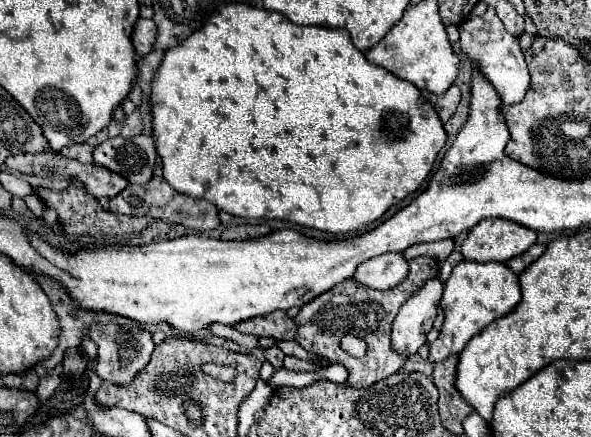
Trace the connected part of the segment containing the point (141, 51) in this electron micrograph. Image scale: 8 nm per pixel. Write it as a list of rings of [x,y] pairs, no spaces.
[[[139,17],[137,25],[133,29],[133,47],[135,47],[137,57],[145,57],[153,49],[155,35],[157,35],[155,23],[151,19],[141,19]]]

